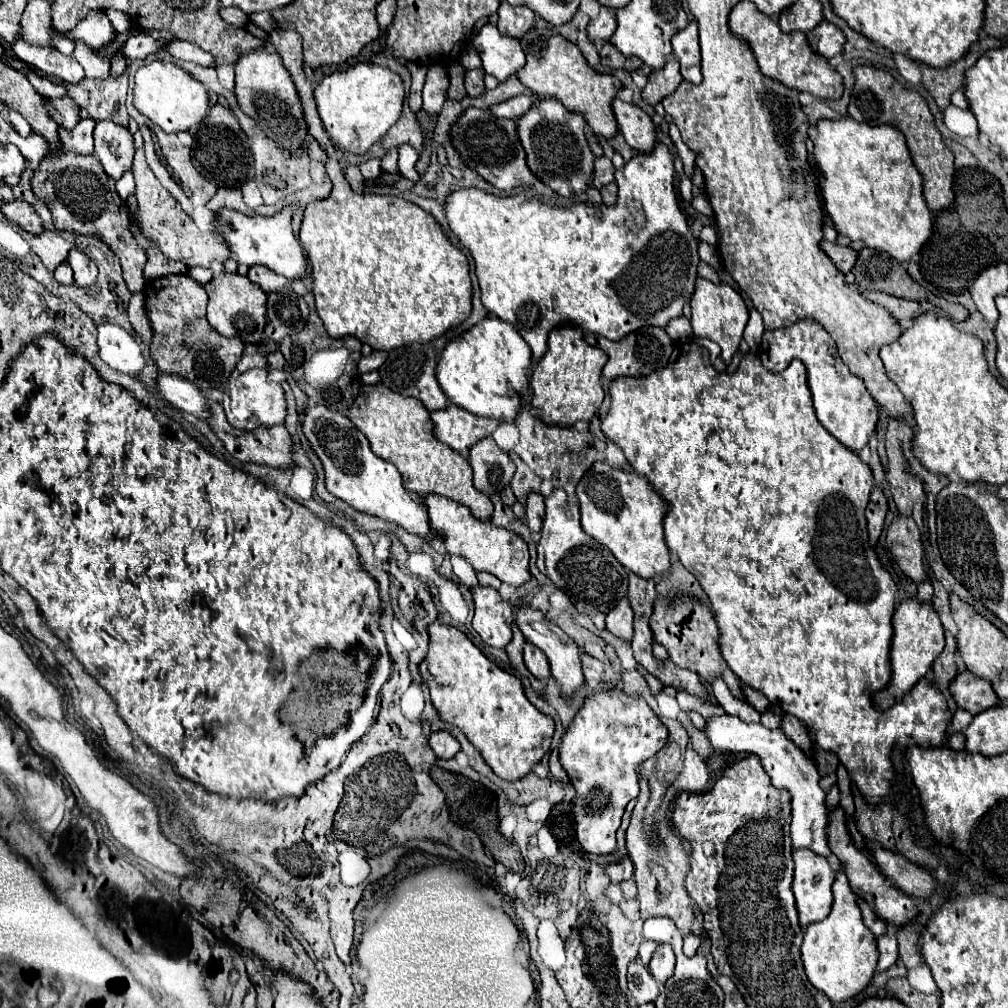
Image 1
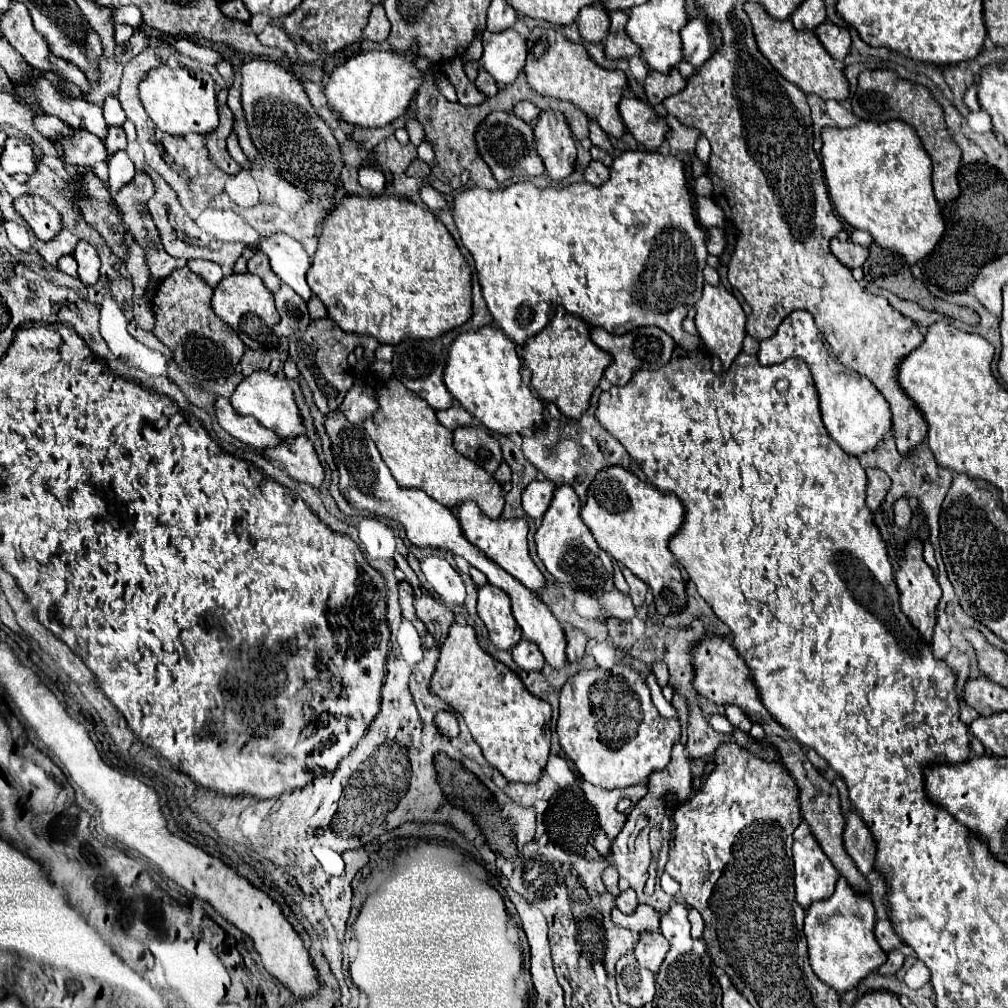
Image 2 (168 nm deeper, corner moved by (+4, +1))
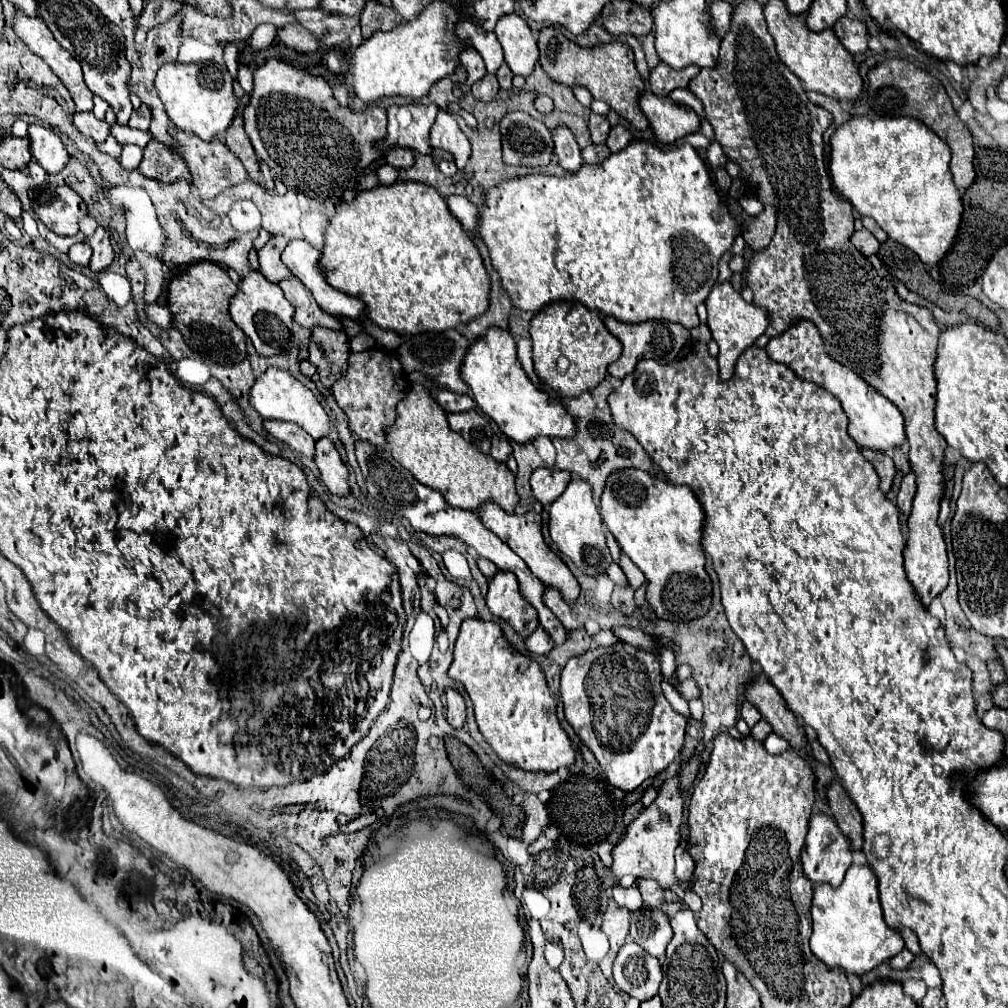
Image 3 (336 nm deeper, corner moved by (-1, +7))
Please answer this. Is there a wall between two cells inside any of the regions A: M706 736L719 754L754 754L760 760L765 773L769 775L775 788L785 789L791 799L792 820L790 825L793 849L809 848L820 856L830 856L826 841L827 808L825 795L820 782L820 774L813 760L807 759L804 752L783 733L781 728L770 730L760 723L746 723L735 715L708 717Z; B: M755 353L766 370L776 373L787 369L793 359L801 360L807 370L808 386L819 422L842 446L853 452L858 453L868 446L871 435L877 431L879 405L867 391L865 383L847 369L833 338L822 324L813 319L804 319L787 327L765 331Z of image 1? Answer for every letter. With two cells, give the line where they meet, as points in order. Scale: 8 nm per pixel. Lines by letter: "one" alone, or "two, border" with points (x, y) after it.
A: one
B: one

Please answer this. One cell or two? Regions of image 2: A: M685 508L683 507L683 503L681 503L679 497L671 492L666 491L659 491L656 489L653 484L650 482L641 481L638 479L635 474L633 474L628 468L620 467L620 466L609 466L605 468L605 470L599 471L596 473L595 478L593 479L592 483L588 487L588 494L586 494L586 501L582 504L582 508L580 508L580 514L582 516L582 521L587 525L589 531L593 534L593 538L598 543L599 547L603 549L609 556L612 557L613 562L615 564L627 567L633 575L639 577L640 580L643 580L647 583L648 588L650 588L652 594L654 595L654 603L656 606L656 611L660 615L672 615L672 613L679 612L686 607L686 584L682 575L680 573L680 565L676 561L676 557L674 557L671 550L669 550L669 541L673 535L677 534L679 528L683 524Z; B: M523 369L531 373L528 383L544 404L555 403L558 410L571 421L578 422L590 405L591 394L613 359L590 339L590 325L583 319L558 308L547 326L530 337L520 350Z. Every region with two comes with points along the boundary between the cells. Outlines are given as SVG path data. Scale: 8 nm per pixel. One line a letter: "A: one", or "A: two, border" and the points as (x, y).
A: one
B: one

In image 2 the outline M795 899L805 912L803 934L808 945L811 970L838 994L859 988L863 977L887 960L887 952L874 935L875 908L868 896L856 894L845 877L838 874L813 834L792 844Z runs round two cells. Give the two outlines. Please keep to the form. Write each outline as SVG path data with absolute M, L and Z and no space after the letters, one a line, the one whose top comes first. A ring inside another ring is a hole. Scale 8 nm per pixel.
M813 834L792 844L795 899L804 910L816 901L829 899L839 879L837 869Z
M842 876L829 899L816 901L806 909L803 934L808 945L809 965L817 978L840 995L859 988L859 981L867 975L871 977L872 972L887 960L887 952L879 946L874 935L875 921L872 899L869 895L856 894Z

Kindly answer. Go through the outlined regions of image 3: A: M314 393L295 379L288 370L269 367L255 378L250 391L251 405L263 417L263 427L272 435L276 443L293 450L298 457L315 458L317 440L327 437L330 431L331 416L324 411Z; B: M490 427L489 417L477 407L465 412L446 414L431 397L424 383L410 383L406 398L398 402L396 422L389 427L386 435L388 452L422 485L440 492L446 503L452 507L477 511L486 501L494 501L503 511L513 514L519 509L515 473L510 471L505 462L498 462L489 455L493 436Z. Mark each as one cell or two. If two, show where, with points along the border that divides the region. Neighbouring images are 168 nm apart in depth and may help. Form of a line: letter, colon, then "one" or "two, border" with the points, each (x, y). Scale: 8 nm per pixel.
A: two, border (264, 420), (277, 419), (294, 422), (316, 440)
B: two, border (447, 414), (447, 423), (455, 432), (458, 432), (474, 447), (488, 454)

